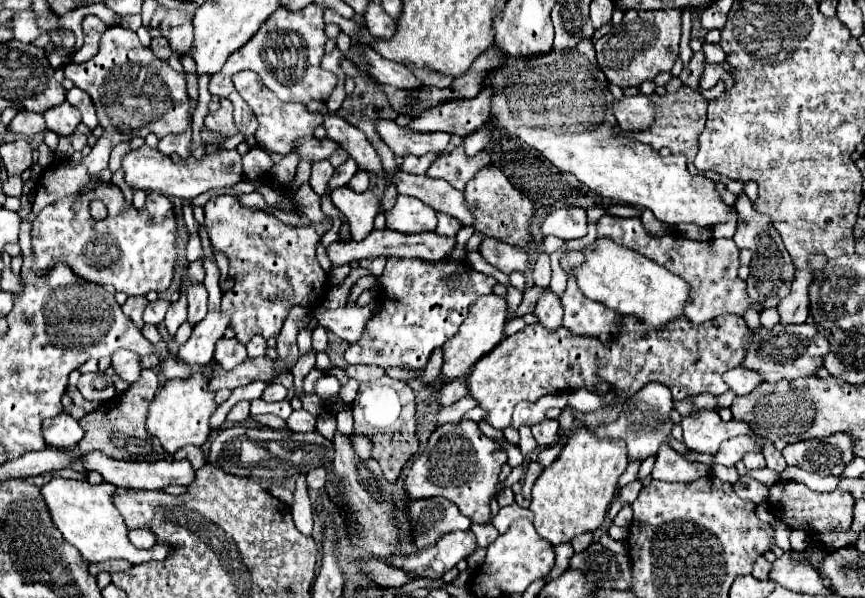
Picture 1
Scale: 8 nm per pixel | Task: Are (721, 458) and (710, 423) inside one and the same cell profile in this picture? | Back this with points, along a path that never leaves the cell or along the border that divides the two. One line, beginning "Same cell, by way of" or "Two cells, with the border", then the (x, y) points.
Two cells, with the border (714, 456), (718, 453), (724, 441), (737, 436), (754, 438), (761, 447)

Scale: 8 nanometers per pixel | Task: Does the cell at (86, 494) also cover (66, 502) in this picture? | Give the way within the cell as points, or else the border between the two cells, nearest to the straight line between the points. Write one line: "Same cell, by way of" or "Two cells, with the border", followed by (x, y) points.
Same cell, by way of (76, 501)

